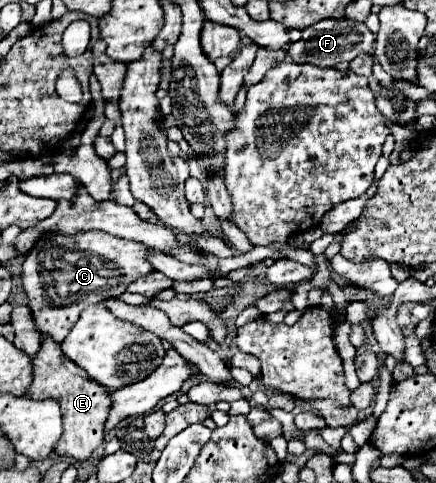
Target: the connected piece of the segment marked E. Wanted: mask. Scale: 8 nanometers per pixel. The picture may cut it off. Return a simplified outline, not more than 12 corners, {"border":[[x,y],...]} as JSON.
{"border":[[46,337],[32,399],[56,399],[58,455],[84,461],[104,441],[110,393]]}

